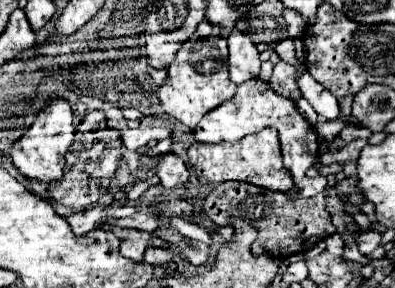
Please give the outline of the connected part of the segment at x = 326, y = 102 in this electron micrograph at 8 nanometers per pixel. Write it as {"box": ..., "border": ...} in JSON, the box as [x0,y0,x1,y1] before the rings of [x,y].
{"box":[297,69,341,119],"border":[[[297,69],[297,73],[299,73],[297,75],[297,85],[299,85],[301,97],[305,97],[319,115],[323,115],[327,119],[341,117],[337,99],[327,89],[323,89],[305,69]]]}

